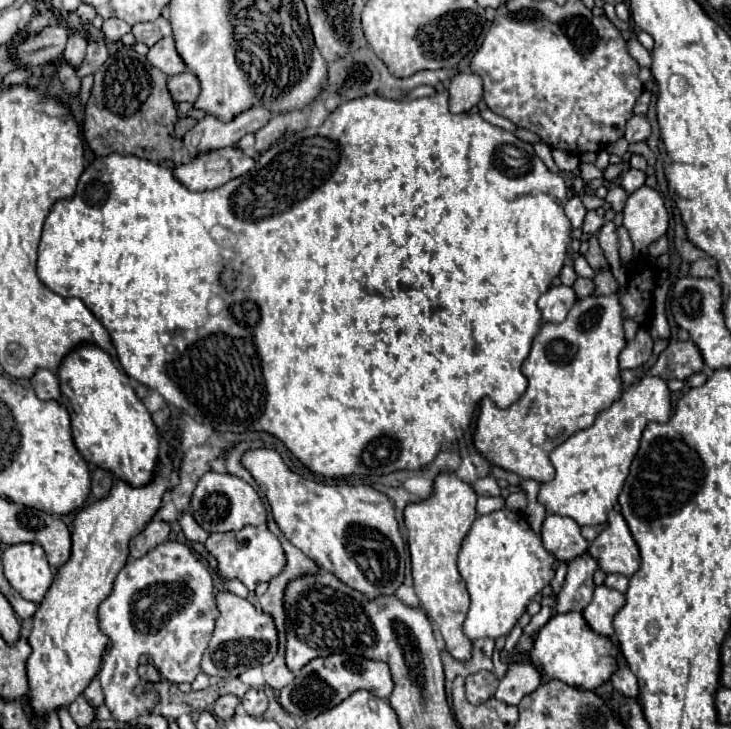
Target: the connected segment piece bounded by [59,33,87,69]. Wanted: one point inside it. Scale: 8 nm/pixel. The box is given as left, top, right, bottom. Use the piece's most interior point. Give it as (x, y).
(75, 51)

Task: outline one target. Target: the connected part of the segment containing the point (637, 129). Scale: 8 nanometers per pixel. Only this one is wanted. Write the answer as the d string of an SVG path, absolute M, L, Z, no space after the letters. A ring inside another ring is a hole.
M633 115L627 123L627 129L625 129L625 139L629 143L637 143L637 141L645 141L651 133L651 125L647 121L645 115Z

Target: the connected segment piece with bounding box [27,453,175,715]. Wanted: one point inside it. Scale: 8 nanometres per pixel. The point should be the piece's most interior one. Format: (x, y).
(68, 646)

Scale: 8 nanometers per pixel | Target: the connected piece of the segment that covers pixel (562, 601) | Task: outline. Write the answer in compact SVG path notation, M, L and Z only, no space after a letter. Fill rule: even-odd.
M589 553L569 563L563 589L557 595L555 613L583 611L591 603L593 589L595 589L595 583L593 583L595 569L597 569L597 561Z

